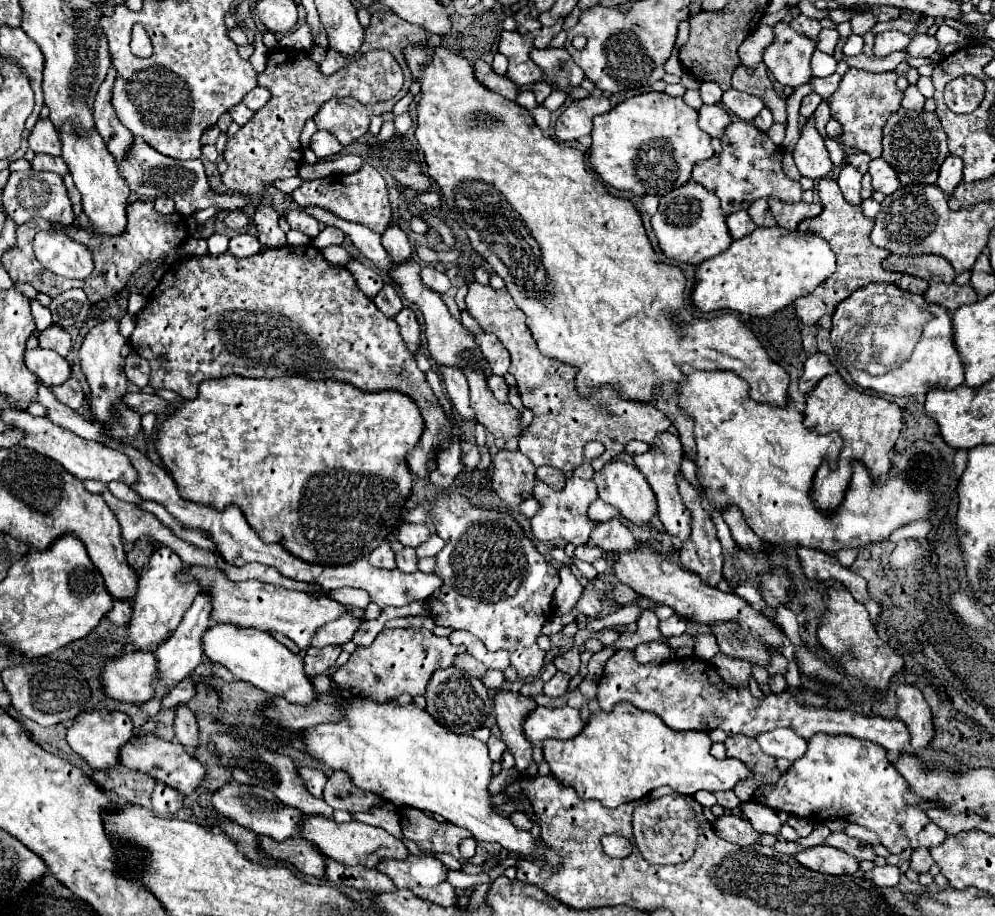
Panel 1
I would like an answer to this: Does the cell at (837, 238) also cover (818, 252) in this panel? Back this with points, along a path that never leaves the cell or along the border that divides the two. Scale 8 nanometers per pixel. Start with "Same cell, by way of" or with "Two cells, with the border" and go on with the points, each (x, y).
Two cells, with the border (813, 292), (826, 279), (829, 279), (829, 276), (836, 272), (836, 256), (825, 239), (813, 233), (802, 233), (800, 230), (797, 230)

